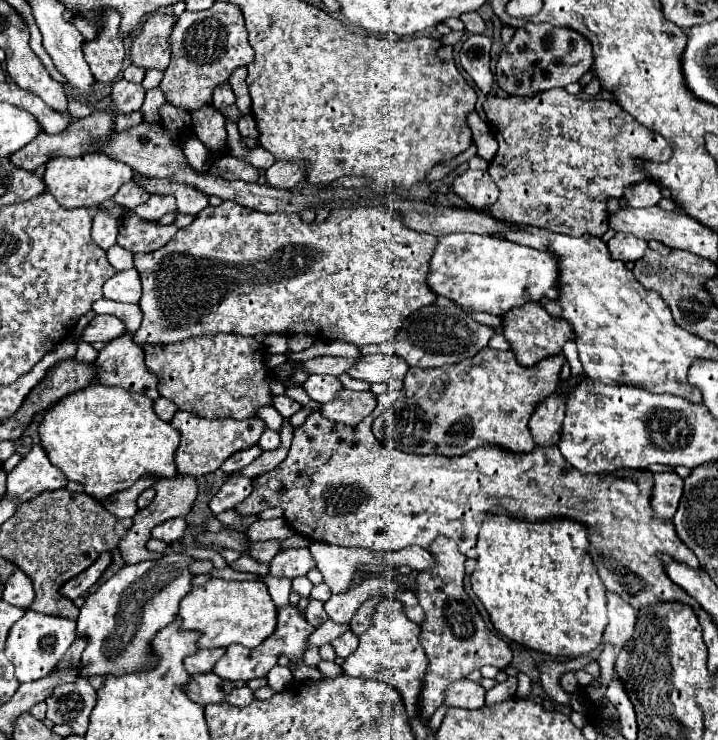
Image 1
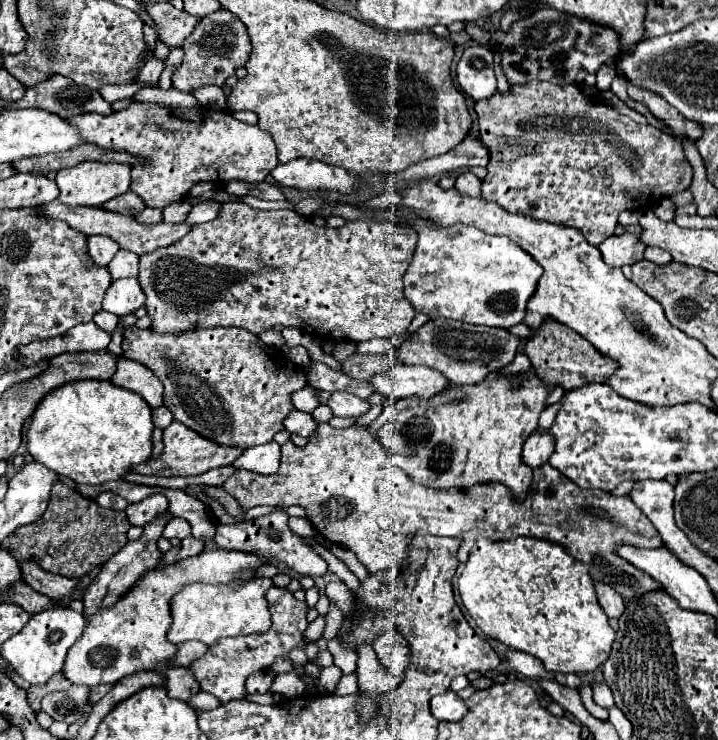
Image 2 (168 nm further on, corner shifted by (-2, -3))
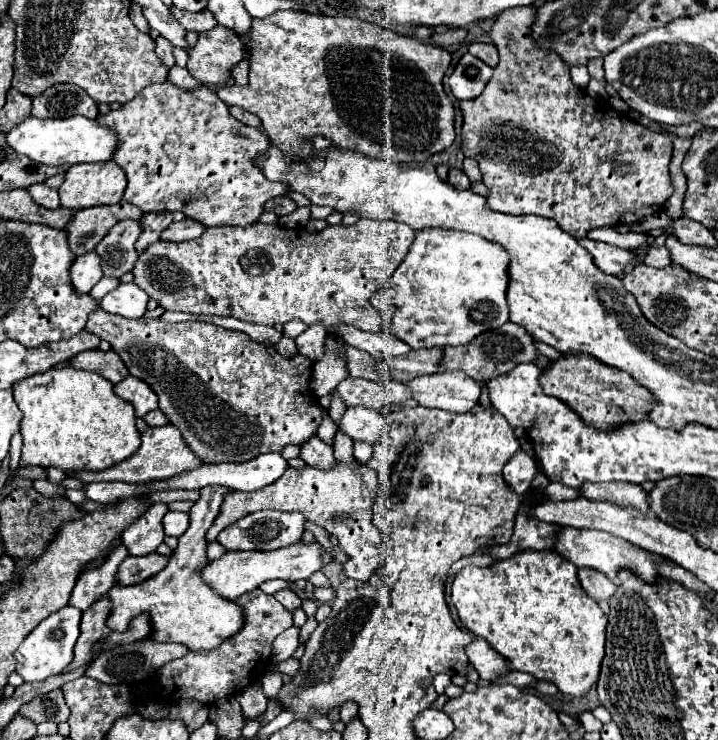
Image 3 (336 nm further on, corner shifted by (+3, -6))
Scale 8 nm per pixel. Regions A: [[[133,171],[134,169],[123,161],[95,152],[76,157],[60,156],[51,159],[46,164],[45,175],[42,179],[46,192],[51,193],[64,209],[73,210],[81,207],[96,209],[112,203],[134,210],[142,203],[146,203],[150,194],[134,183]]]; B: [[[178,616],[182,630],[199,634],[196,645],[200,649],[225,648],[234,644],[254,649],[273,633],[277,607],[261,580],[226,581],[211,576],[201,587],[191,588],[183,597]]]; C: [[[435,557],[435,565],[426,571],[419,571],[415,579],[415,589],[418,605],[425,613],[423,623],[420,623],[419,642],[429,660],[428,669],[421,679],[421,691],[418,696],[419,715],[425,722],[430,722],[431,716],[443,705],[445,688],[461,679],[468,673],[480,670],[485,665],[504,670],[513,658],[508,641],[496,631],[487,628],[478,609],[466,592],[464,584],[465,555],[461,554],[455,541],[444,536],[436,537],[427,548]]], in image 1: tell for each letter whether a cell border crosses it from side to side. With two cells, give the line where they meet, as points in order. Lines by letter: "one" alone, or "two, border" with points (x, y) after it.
A: two, border (132, 180), (125, 182), (116, 191), (110, 200), (111, 202)
B: one
C: one

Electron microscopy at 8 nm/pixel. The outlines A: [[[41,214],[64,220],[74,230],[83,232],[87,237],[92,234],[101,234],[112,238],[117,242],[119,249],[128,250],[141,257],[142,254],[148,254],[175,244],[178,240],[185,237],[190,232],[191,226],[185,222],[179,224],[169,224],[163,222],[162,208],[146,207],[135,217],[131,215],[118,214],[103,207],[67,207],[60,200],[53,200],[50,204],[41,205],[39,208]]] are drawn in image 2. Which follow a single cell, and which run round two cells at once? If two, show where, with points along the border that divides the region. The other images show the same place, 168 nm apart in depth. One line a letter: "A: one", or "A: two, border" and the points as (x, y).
A: two, border (133, 217), (143, 223), (162, 221)

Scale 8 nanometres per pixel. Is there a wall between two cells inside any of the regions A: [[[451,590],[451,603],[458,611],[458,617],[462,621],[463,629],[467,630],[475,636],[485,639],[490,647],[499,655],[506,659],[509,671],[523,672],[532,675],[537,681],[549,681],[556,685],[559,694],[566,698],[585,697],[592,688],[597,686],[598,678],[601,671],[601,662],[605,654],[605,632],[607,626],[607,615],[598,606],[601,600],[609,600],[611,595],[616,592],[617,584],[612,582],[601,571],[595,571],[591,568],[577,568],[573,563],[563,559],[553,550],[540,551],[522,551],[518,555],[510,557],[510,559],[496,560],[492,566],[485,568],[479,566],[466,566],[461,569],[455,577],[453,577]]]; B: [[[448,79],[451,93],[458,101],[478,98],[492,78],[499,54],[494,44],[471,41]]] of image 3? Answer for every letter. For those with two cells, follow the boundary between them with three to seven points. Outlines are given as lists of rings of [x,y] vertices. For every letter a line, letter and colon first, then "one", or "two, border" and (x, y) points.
A: two, border (578, 568), (576, 574), (581, 588), (597, 602)
B: two, border (465, 51), (477, 56), (492, 68)

